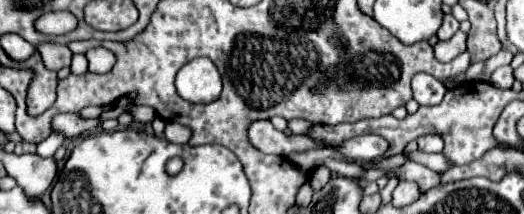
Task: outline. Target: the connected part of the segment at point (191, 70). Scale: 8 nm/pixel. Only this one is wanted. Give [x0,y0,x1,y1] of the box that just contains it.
[176,59,222,103]

